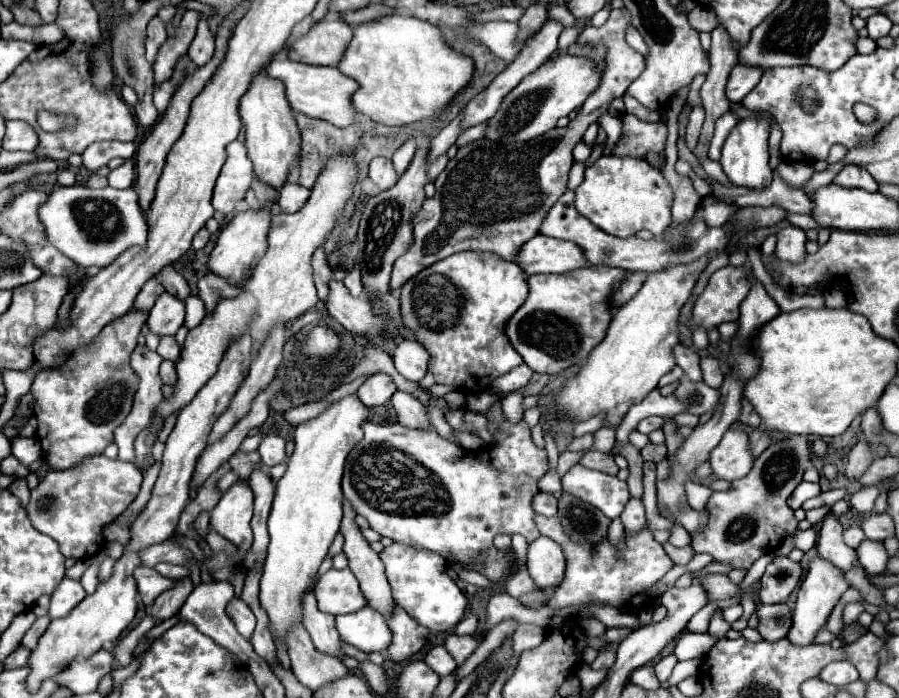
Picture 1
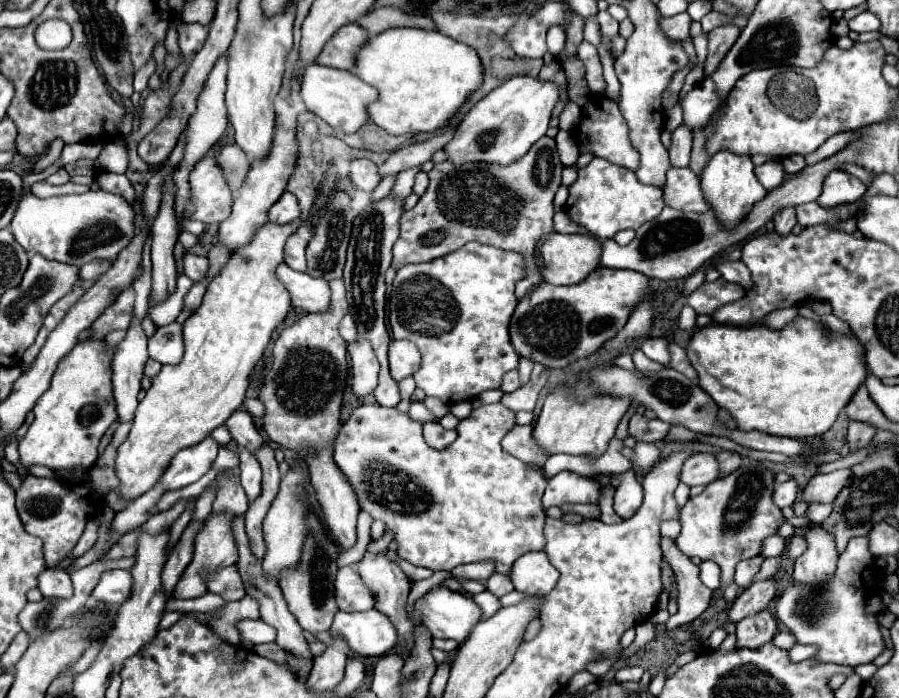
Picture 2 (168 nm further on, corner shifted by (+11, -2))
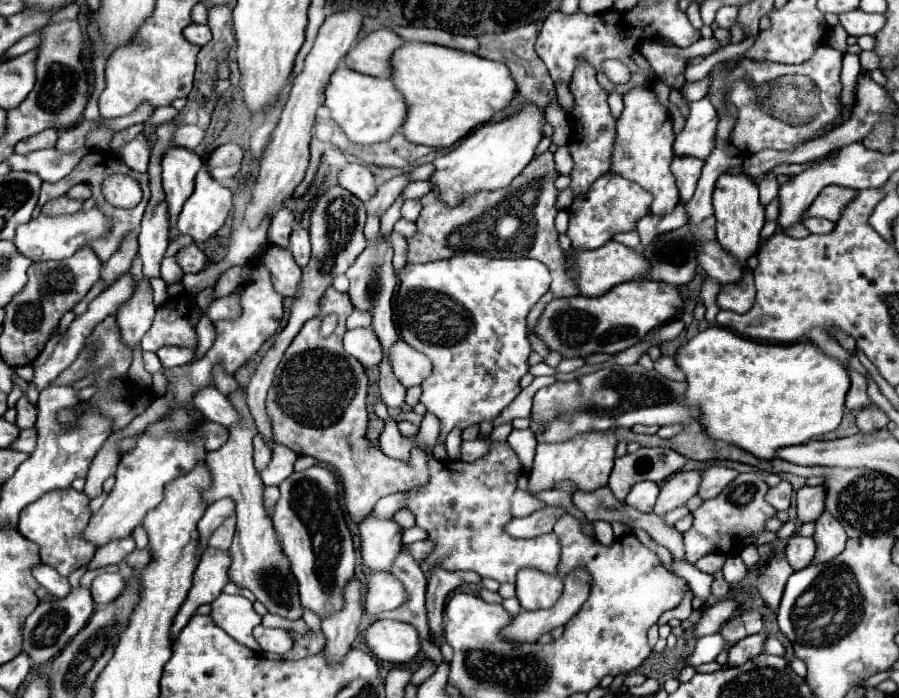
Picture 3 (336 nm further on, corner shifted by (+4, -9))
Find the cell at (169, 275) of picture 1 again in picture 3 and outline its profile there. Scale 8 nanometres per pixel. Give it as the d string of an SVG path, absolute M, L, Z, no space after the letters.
M92 207L90 211L84 211L84 213L78 211L74 215L60 215L60 217L40 215L40 217L32 219L30 223L20 225L16 229L14 245L22 255L26 255L32 261L60 261L60 259L72 257L72 253L76 253L80 247L88 245L90 239L104 235L108 231L108 227L110 227L108 219L96 207Z

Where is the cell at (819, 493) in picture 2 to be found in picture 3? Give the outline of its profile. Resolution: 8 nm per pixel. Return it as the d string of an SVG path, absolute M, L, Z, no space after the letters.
M802 487L796 493L796 509L798 509L798 521L810 523L816 521L824 511L824 495L826 491L820 487Z

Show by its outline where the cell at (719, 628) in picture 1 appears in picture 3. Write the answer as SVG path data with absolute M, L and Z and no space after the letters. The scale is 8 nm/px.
M740 473L722 493L710 501L704 501L692 515L694 525L690 531L682 533L684 537L684 553L688 563L696 563L700 557L708 553L724 553L724 555L738 555L746 545L752 545L762 529L764 523L776 515L770 505L766 505L768 485L756 473Z

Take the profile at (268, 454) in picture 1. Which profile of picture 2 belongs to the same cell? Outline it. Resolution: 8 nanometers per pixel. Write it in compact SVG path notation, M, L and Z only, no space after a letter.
M237 410L235 414L231 414L231 418L225 422L227 428L231 428L231 436L235 442L239 442L241 448L247 448L249 452L257 452L259 448L263 448L267 442L265 438L259 434L259 430L253 424L253 416L249 412L241 412Z

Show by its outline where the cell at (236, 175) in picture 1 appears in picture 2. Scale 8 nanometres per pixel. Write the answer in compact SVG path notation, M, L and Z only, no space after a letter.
M213 156L203 158L191 172L191 188L193 188L193 214L191 220L201 220L203 224L223 222L231 214L231 190L227 184L227 178L223 176L223 170L219 162Z

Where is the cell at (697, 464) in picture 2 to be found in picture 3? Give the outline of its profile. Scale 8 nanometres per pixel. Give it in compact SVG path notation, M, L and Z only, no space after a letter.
M686 471L686 473L676 473L674 477L670 477L662 485L662 491L654 505L654 513L662 517L668 511L684 505L692 495L696 495L700 473L702 471Z

